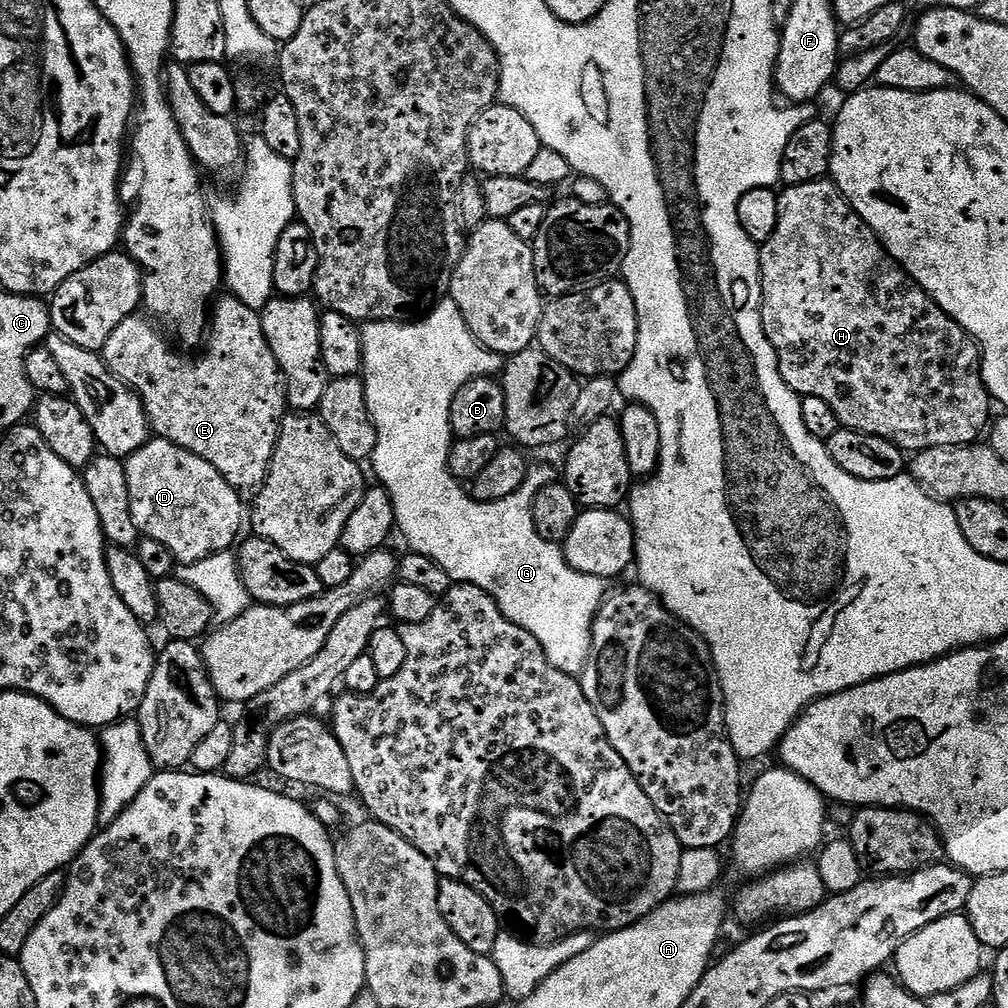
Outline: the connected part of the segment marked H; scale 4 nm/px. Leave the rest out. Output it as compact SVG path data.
M831 179L790 184L783 191L778 195L778 226L774 226L774 234L770 234L768 241L760 248L760 313L764 333L770 346L774 346L774 354L778 358L786 386L793 388L801 398L813 396L830 402L830 407L834 409L834 414L838 414L843 427L886 438L908 454L931 448L957 448L963 444L977 443L993 419L994 401L984 387L980 373L980 348L972 336L966 334L966 330L962 330L962 326L958 326L958 322L954 322L946 310L939 308L926 294L926 290L922 290L922 286L910 279L903 266L880 245L880 240L872 233L870 226L862 222L860 215L852 209L850 202L840 194Z

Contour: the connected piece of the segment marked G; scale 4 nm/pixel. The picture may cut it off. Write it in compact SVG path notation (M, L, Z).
M451 298L441 300L415 322L373 320L365 323L360 333L366 402L378 430L378 446L370 467L376 471L380 479L377 481L394 502L399 535L404 535L411 551L434 558L434 562L438 562L438 566L442 566L455 583L473 584L486 590L486 594L496 600L507 620L529 632L539 642L548 661L568 676L579 677L590 654L592 624L604 602L606 581L600 576L587 576L571 568L564 557L563 547L546 542L538 530L534 530L532 503L542 486L557 483L557 469L555 472L552 468L529 467L526 482L522 482L515 496L485 504L475 500L471 491L461 481L455 480L448 469L448 451L454 443L450 426L450 406L454 402L454 394L458 394L458 390L462 390L462 386L475 376L495 377L501 371L502 357L477 342Z

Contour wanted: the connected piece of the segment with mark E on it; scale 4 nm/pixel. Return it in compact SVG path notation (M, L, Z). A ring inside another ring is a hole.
M221 295L210 312L212 341L197 360L187 360L171 352L167 342L152 329L151 323L151 319L140 314L127 316L118 322L102 349L104 365L140 395L152 431L159 439L174 442L174 446L182 446L182 450L190 450L190 454L198 454L198 458L210 462L210 466L230 482L241 500L255 500L268 477L280 424L289 411L286 378L282 366L278 366L278 358L274 358L274 350L270 350L266 342L259 311L246 306L246 302L234 295Z

